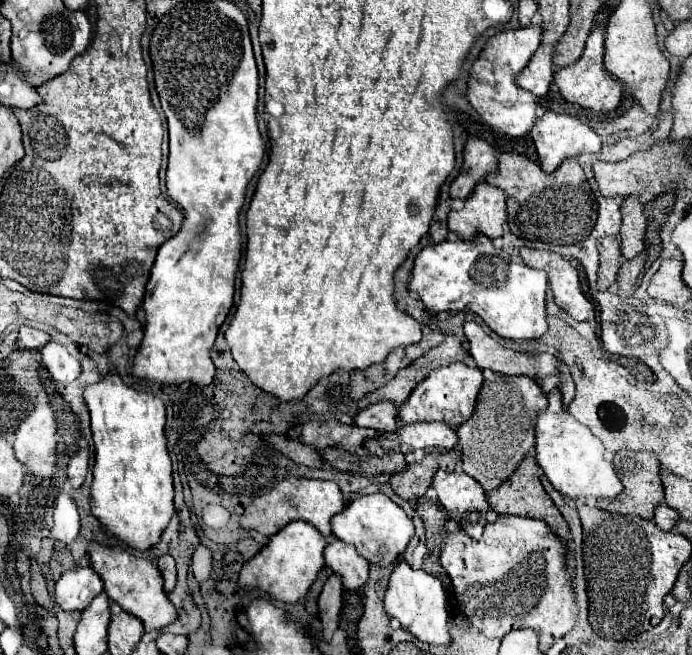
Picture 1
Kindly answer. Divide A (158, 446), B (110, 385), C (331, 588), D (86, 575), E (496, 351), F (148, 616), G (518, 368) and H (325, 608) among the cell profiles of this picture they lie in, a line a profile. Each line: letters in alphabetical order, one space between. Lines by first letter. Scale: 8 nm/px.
A B
C H
D
E G
F

